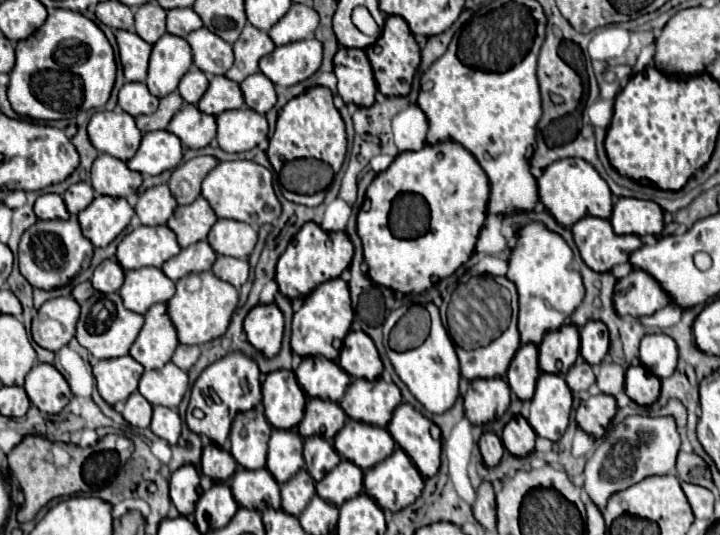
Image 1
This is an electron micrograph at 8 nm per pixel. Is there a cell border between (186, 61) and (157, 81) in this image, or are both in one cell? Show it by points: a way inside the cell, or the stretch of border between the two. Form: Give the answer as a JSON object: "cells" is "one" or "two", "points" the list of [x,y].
{"cells":"one","points":[[171,71]]}

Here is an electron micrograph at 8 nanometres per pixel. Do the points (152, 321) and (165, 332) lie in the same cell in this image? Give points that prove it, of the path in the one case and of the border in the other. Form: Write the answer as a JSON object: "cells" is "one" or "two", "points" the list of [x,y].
{"cells":"one","points":[[161,323]]}

